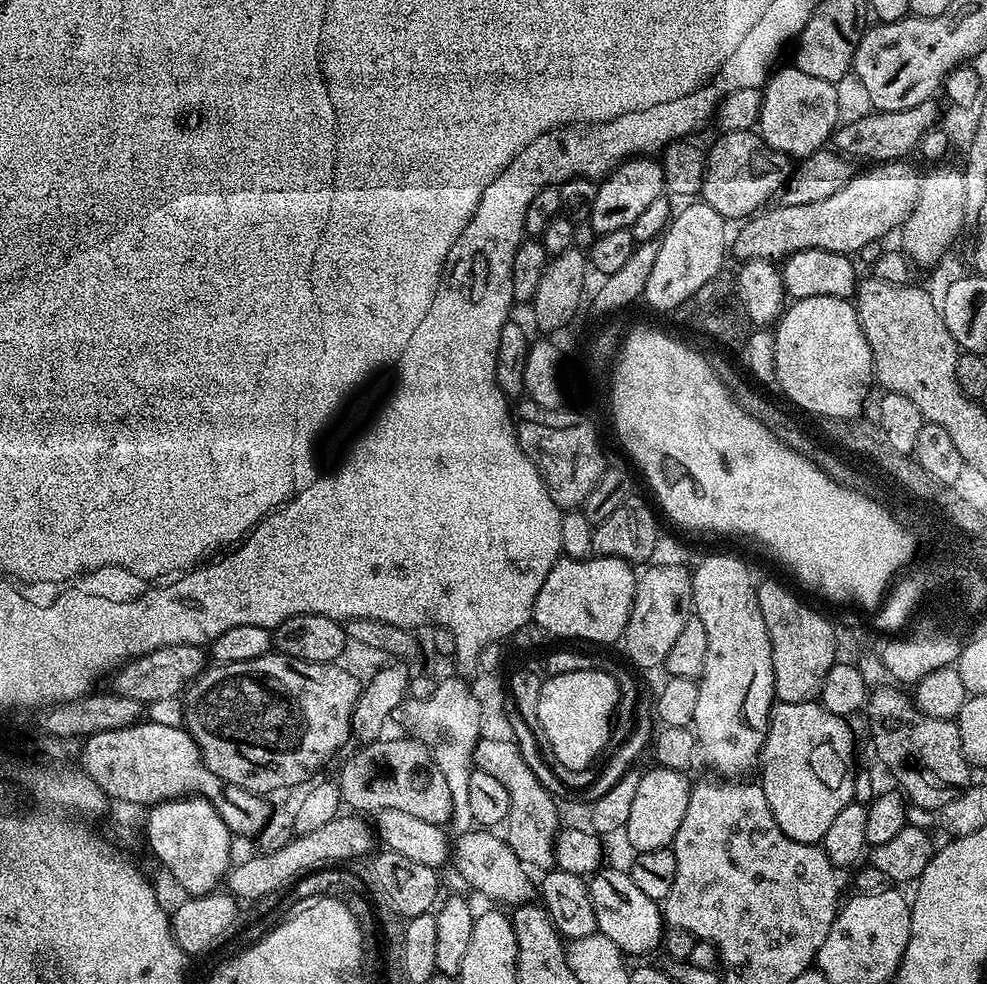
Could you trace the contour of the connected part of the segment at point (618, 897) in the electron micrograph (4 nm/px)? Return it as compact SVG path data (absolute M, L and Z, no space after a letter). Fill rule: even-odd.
M601 867L600 871L588 880L599 935L610 938L610 942L614 942L614 946L618 946L621 952L629 957L640 955L643 957L657 951L661 947L666 927L661 905L655 900L646 898L646 894L642 894L642 890L634 886L632 877L627 871L619 872L616 868L608 867Z

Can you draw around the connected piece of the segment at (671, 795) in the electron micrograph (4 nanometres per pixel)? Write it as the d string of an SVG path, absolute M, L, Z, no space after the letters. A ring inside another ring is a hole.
M652 766L649 772L641 773L638 790L631 803L628 824L622 831L624 836L628 835L636 852L649 852L671 845L674 834L678 834L678 826L682 826L682 818L690 802L692 784L688 778L685 773L659 766Z

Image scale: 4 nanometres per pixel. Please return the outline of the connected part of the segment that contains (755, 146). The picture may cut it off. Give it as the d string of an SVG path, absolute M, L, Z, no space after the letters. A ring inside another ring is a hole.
M755 131L726 132L717 137L712 149L709 147L706 152L702 200L714 206L714 210L718 210L725 221L740 222L759 213L769 203L767 200L772 195L773 199L783 189L788 181L790 160L771 148Z

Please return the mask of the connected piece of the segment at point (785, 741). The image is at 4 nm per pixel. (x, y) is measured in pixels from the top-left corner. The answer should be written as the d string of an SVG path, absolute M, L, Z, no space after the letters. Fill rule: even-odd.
M809 702L807 704L782 704L777 703L772 709L772 715L768 722L768 733L766 734L766 742L762 753L762 769L764 773L758 776L758 783L764 788L766 794L766 802L770 802L770 810L774 814L774 822L778 822L778 826L782 830L782 834L786 834L786 838L794 838L794 842L806 842L807 844L820 844L824 839L826 830L830 830L830 826L834 823L834 818L846 805L853 803L855 794L855 778L858 773L856 766L856 744L852 741L852 728L847 719L842 716L830 714L819 703Z

